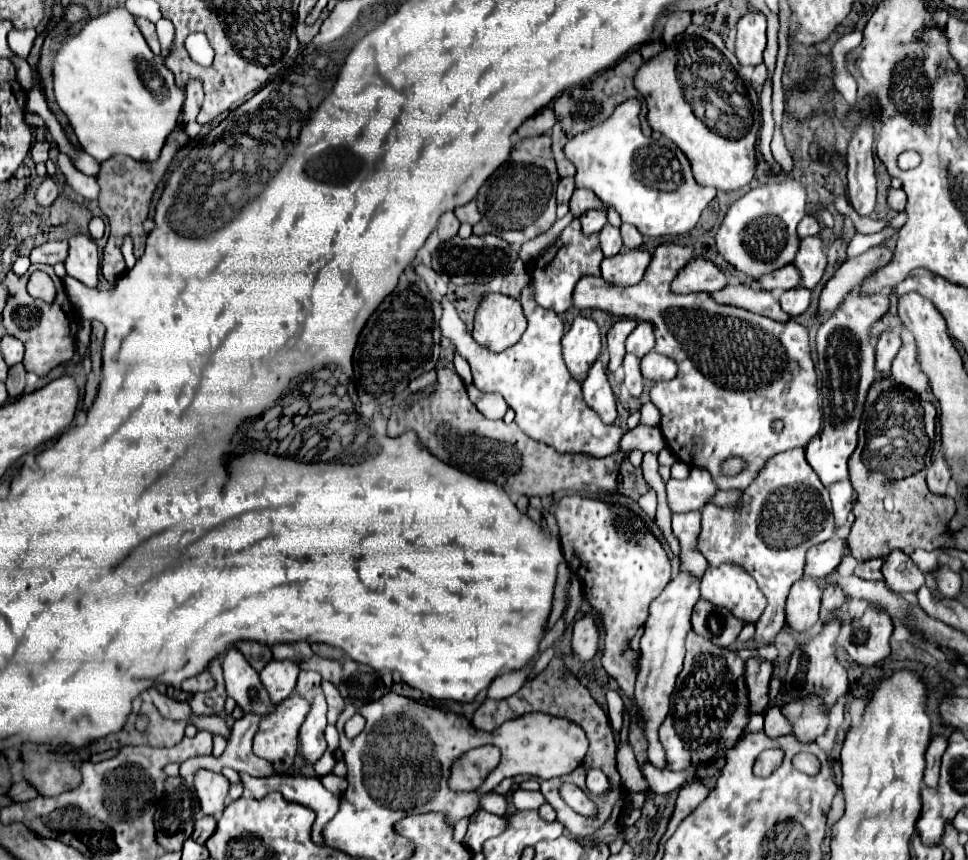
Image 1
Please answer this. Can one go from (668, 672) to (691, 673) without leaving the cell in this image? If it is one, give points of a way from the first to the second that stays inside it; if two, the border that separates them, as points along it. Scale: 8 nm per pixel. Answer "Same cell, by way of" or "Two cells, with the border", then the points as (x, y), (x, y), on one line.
Two cells, with the border (661, 745), (659, 743), (659, 729), (670, 711), (671, 695), (675, 690), (678, 676), (683, 668), (686, 653), (685, 641), (692, 629)

